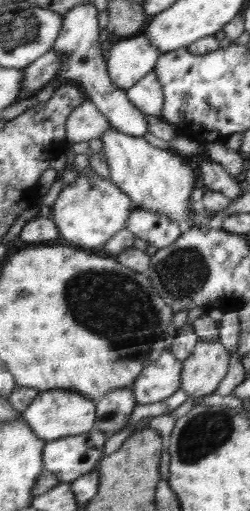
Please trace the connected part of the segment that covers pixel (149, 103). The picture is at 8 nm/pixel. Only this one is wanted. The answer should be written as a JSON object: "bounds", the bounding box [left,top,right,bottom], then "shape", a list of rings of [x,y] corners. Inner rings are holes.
{"bounds":[126,70,165,116],"shape":[[[154,70],[126,90],[130,102],[145,114],[160,116],[165,103],[164,88]]]}

